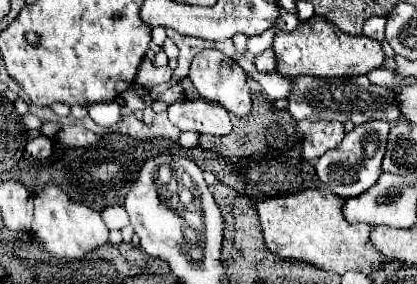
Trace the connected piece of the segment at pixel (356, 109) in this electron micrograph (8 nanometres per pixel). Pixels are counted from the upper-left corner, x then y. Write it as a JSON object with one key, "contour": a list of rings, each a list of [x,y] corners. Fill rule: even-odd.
{"contour":[[[365,75],[359,77],[299,77],[293,81],[293,89],[289,93],[287,111],[295,121],[353,121],[355,125],[367,121],[387,121],[397,123],[401,119],[401,109],[395,99],[395,91],[391,87],[373,85]]]}

